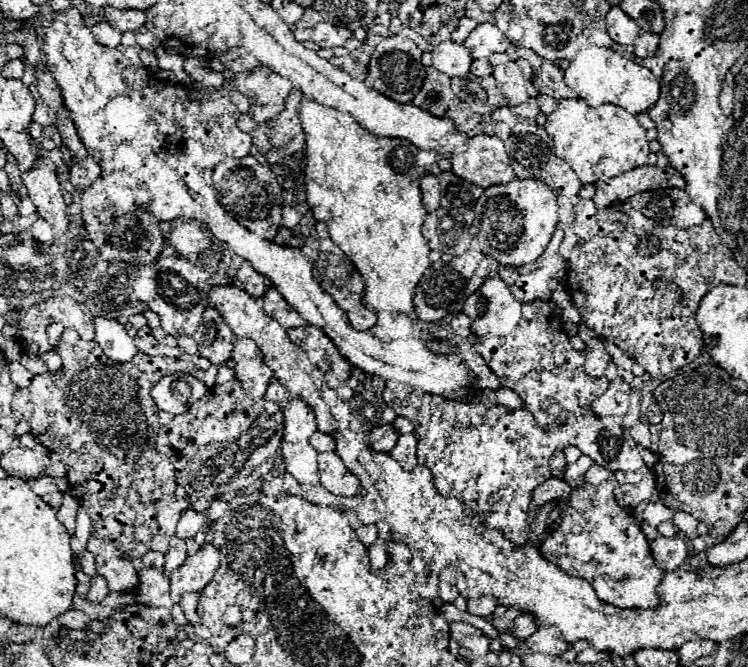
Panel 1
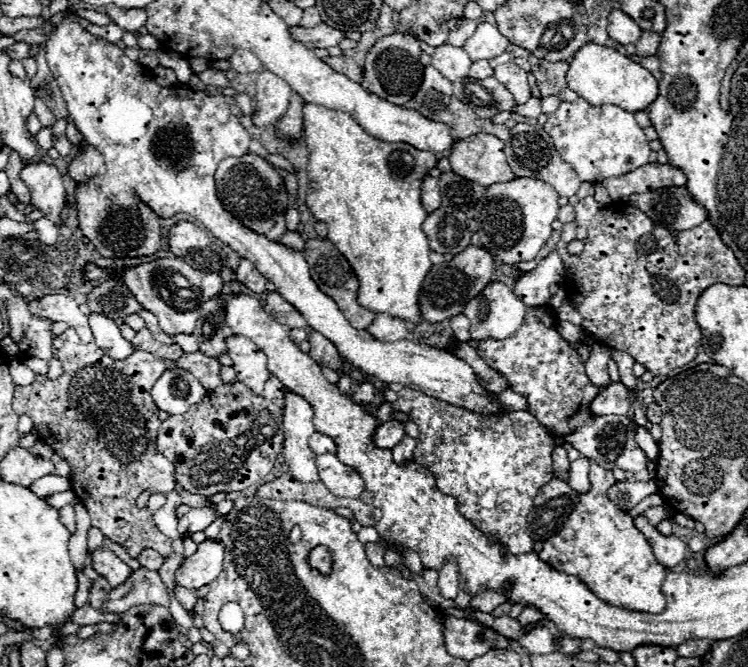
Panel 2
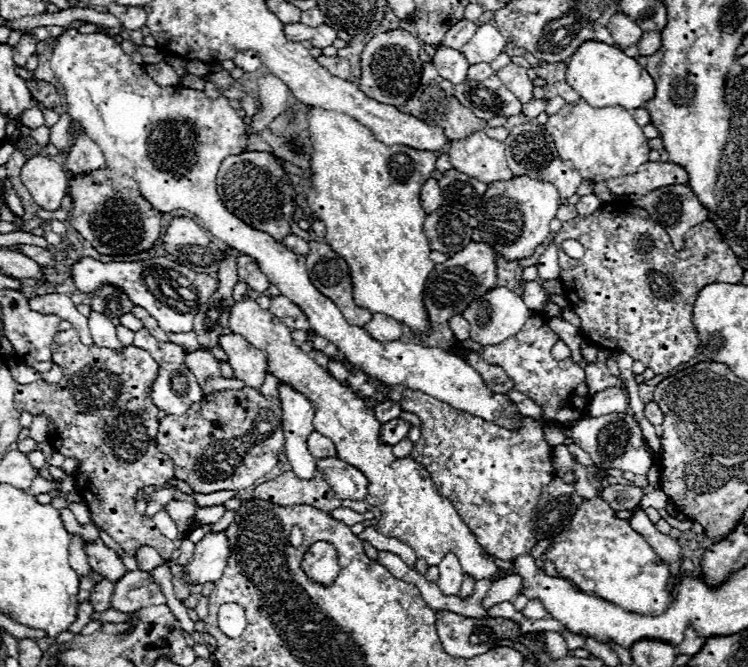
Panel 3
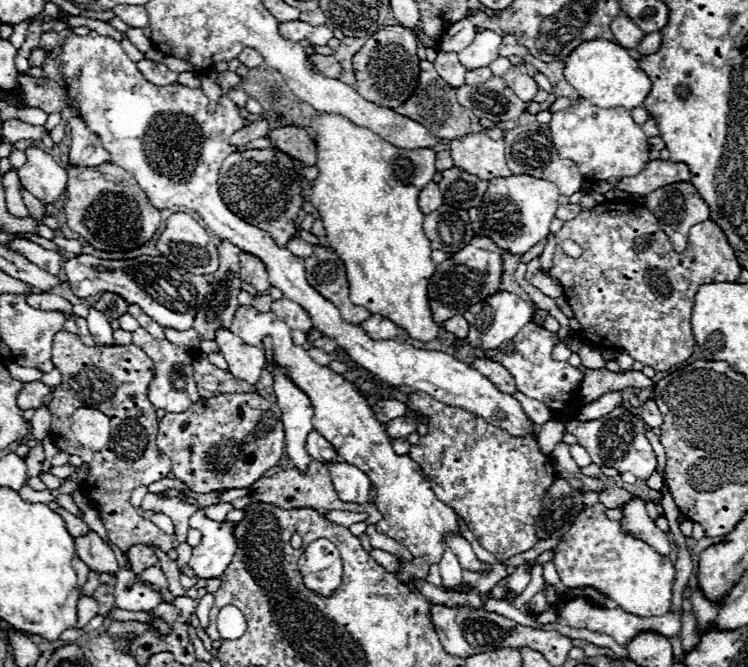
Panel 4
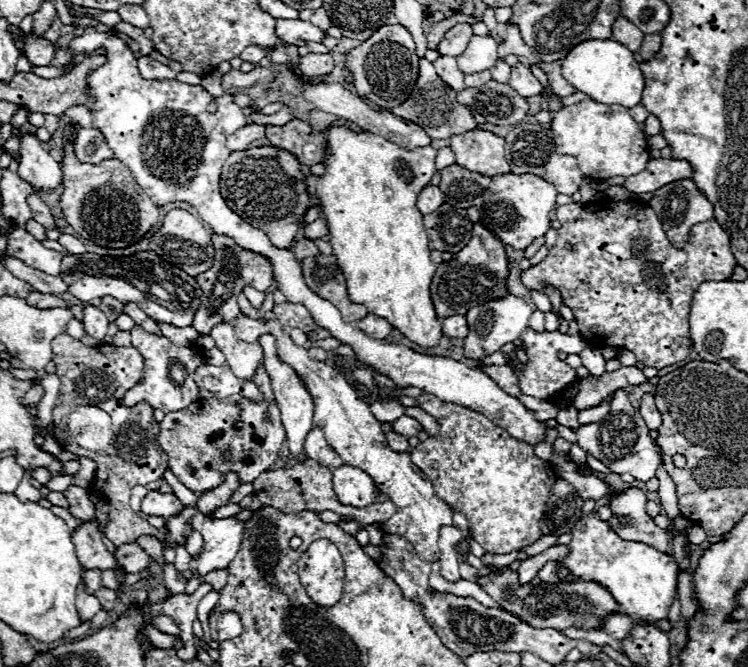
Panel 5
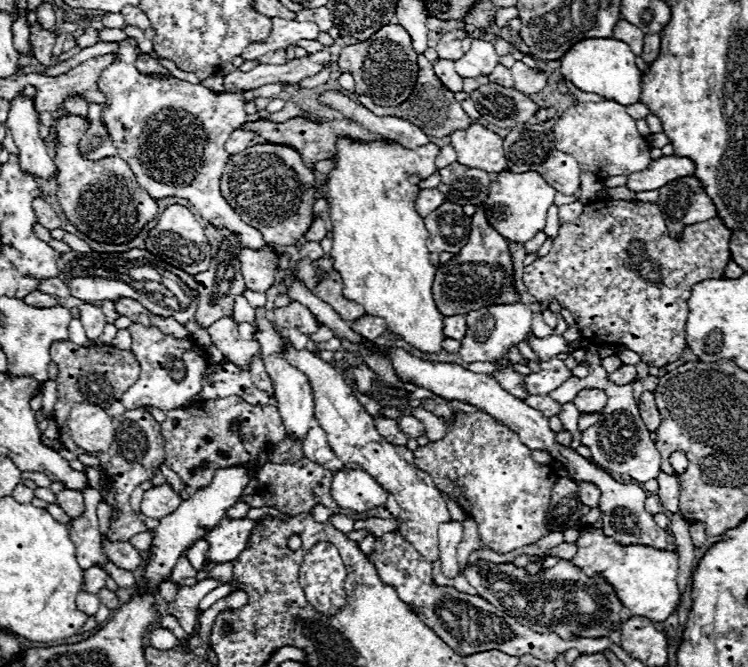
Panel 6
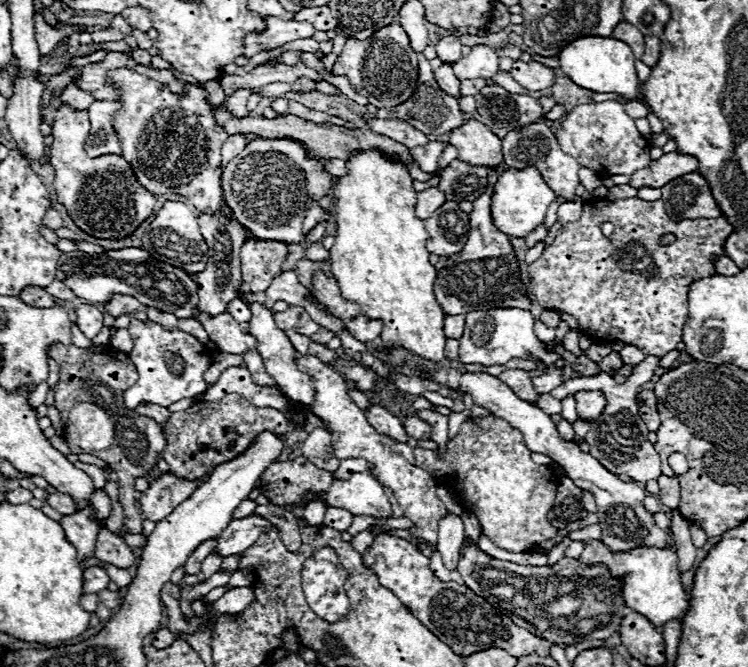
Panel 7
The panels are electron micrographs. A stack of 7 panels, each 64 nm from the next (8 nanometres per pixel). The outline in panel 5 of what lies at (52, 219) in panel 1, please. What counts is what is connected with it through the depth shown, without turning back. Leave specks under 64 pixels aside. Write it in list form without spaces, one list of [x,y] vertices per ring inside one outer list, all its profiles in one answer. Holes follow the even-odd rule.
[[[36,136],[20,138],[20,154],[18,174],[22,180],[30,182],[36,192],[52,192],[62,186],[60,164],[42,148]]]

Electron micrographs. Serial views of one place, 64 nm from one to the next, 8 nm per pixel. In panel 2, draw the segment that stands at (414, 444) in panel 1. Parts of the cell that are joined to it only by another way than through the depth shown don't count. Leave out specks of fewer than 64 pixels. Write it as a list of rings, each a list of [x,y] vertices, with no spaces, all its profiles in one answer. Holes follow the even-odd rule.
[[[404,436],[404,438],[400,440],[400,444],[392,448],[392,456],[394,456],[394,460],[396,460],[398,464],[402,464],[402,462],[406,462],[406,460],[412,458],[414,448],[416,448],[416,442],[414,442],[410,436]]]

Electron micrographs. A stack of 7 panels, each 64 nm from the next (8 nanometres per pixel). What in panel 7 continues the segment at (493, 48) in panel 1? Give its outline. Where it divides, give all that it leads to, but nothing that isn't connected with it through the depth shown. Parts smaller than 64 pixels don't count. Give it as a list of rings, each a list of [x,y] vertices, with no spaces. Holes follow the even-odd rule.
[[[476,44],[470,54],[454,62],[454,74],[460,80],[472,78],[492,78],[498,72],[498,56],[490,46]]]

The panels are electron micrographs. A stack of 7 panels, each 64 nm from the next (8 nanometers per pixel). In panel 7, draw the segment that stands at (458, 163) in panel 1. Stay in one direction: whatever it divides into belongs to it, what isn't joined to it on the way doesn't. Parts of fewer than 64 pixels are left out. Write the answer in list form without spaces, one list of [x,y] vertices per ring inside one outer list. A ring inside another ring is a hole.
[[[468,120],[464,126],[450,132],[450,142],[458,150],[458,160],[472,166],[498,168],[504,166],[502,140],[482,122]]]

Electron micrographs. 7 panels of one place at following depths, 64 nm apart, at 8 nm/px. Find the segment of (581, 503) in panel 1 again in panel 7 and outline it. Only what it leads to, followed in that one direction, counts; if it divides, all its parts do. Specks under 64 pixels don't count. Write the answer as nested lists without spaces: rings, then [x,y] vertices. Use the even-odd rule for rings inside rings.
[[[584,540],[584,552],[578,558],[586,564],[606,564],[614,578],[622,578],[622,598],[628,608],[646,616],[654,626],[662,626],[672,618],[684,616],[688,600],[678,574],[678,556],[668,548],[646,548],[640,546],[628,552],[610,552],[602,540]]]

